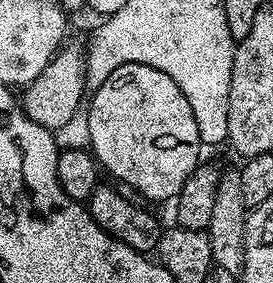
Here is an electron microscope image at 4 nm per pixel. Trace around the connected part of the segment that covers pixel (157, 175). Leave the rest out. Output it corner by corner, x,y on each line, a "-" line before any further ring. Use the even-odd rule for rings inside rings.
123,63
123,67
115,67
115,71
111,71
111,75
107,75
107,79
103,79
103,83
96,86
92,93
87,101
88,148
96,157
98,166
104,172
106,169
114,182
129,184
139,195
154,203
172,202
202,160
203,142
195,111
191,111
191,103
187,103
187,95
179,91
171,75
163,75
163,71
143,63

